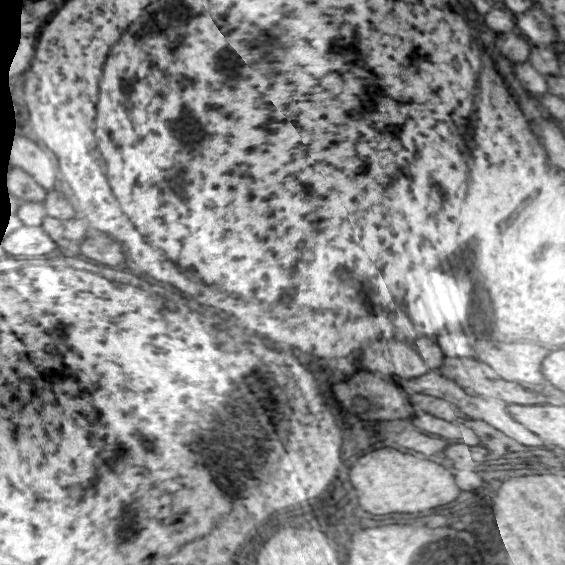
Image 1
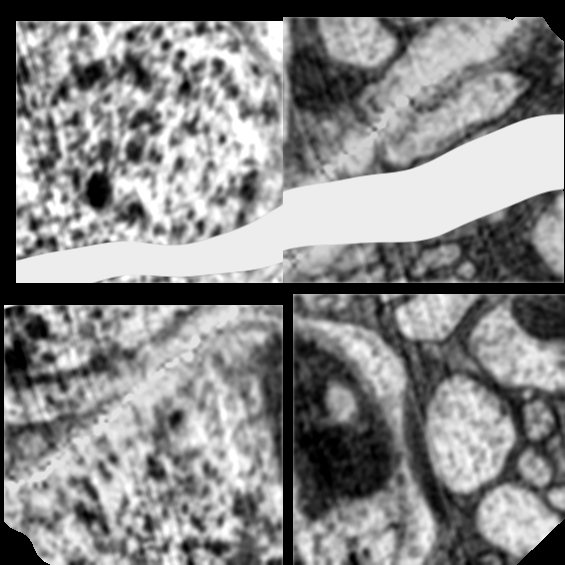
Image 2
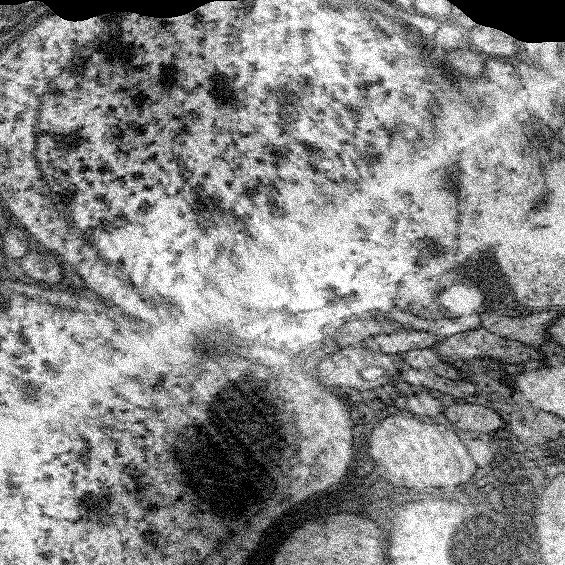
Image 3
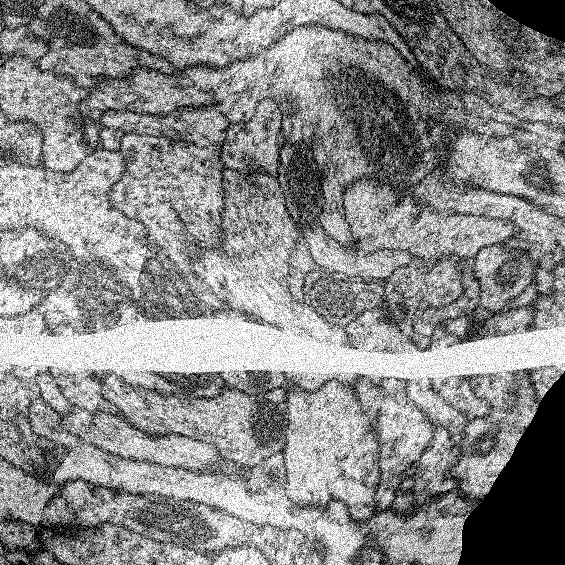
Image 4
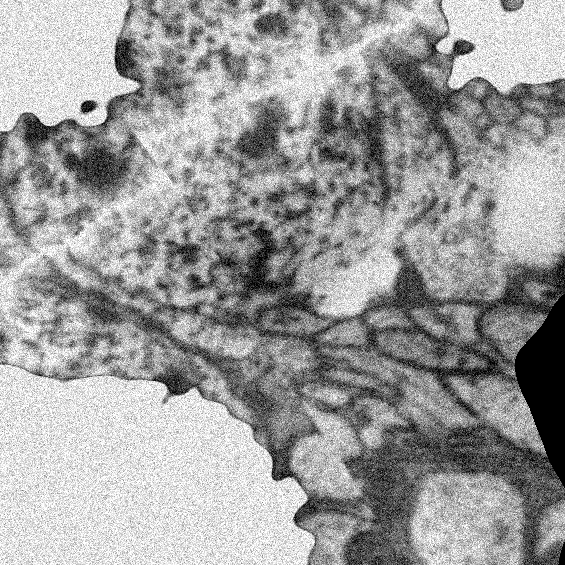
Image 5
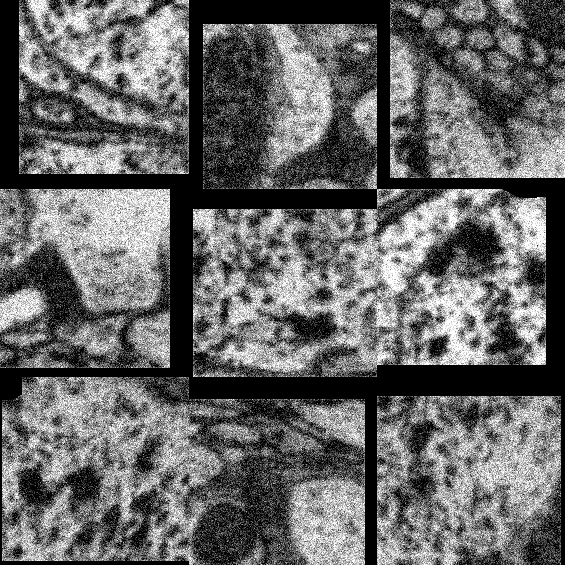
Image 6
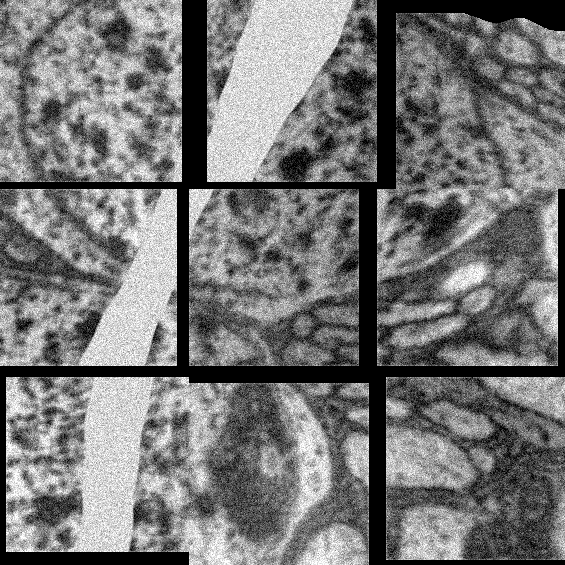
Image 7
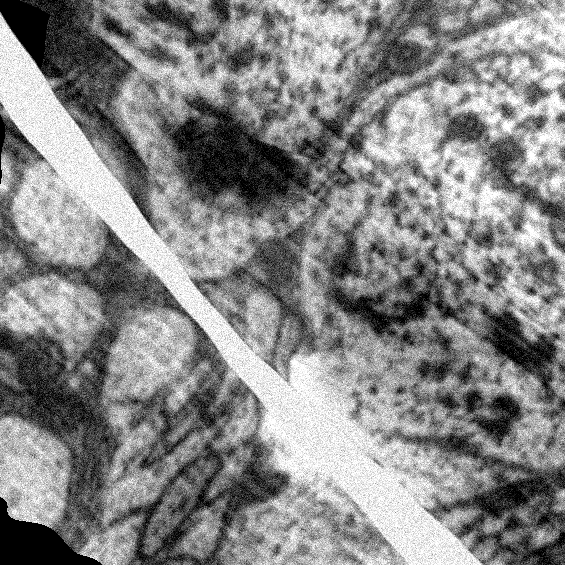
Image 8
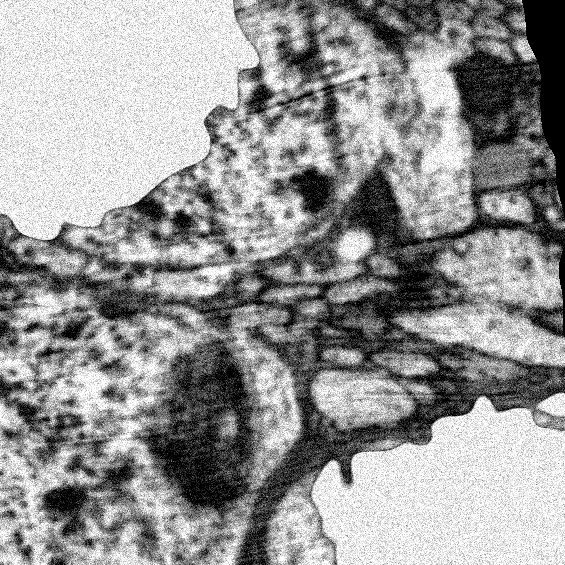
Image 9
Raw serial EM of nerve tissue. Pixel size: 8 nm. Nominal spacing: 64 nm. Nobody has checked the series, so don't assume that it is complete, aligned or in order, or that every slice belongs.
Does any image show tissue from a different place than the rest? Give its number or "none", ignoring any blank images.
4

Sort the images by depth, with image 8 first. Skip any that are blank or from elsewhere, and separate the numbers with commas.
8, 5, 1, 6, 3, 9, 7, 2

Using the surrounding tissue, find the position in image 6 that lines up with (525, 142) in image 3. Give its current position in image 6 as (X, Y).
(484, 113)

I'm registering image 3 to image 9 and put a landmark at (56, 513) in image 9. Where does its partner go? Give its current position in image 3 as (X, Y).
(79, 517)

